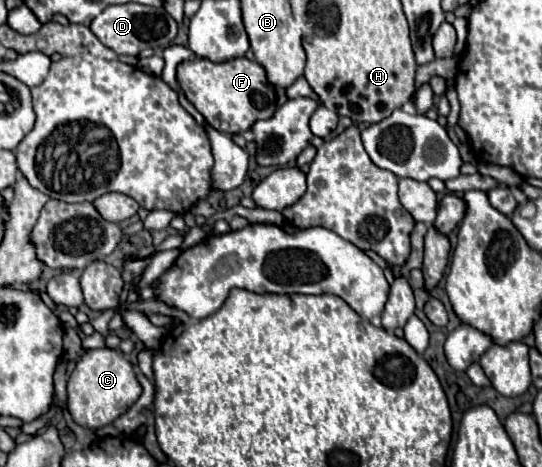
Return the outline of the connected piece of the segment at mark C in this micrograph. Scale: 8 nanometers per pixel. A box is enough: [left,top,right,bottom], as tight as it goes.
[67,346,141,430]

